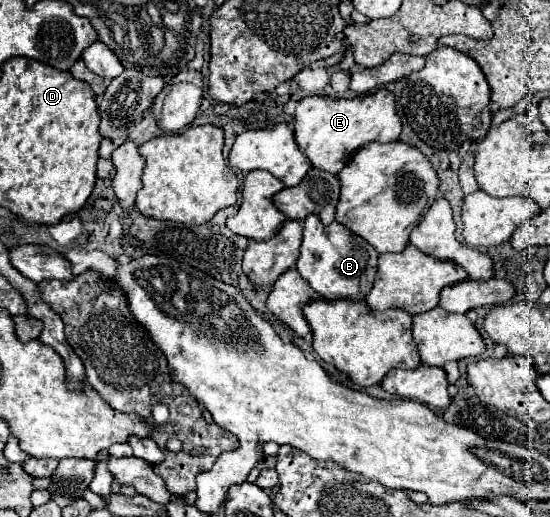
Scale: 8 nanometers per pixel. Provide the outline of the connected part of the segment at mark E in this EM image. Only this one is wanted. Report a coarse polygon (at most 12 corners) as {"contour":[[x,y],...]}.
{"contour":[[388,90],[306,96],[294,138],[338,174],[358,148],[402,132]]}

